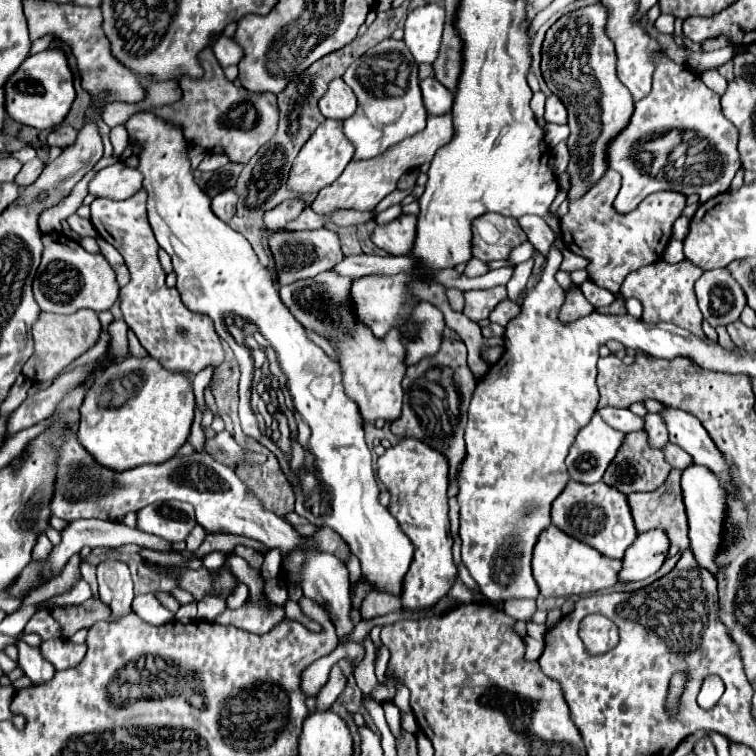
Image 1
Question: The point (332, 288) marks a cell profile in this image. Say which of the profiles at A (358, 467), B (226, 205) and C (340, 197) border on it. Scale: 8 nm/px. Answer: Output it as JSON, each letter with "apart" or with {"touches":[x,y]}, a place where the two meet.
{"A":{"touches":[346,393]},"B":"apart","C":"apart"}

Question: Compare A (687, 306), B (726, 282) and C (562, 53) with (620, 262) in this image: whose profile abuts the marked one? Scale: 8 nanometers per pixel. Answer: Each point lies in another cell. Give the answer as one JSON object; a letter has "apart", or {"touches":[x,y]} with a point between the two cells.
{"A":{"touches":[636,270]},"B":"apart","C":{"touches":[591,186]}}

